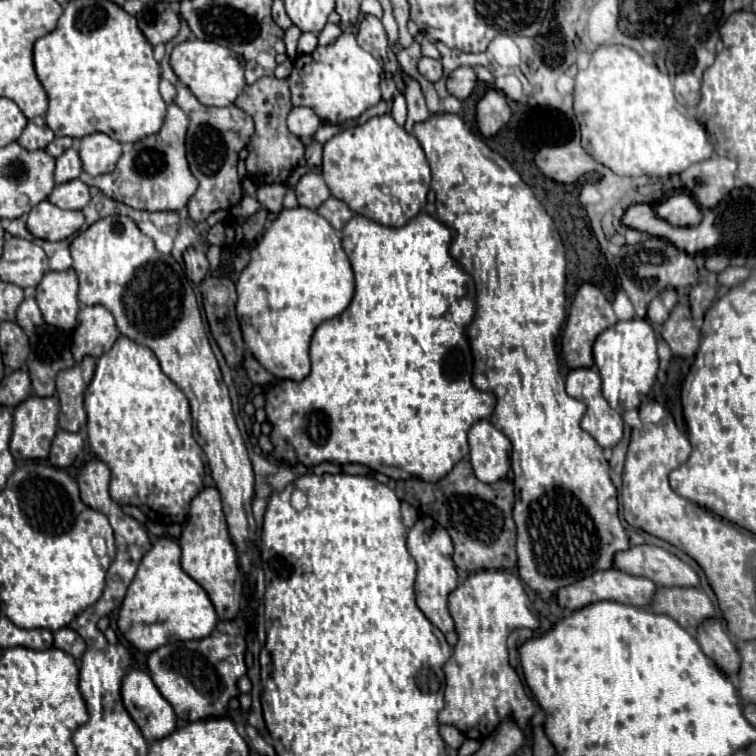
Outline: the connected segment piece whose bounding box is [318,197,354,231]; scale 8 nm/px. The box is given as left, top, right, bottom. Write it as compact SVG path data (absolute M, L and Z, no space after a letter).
M330 197L328 201L324 201L320 207L318 207L318 213L328 219L328 223L336 229L336 231L342 231L342 227L352 219L352 211L348 209L346 203L342 203L340 199L336 197Z

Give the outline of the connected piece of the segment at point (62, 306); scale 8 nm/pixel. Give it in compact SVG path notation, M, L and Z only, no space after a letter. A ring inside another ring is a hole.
M74 269L46 273L36 287L36 303L44 321L70 331L76 327L78 315L78 277Z

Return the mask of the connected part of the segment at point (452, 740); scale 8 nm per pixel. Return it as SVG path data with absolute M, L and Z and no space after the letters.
M440 725L440 735L446 741L446 745L452 749L460 749L460 745L466 741L466 737L452 725Z

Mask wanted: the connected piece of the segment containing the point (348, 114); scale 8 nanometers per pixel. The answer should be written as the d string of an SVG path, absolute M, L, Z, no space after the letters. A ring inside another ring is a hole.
M342 33L336 43L318 47L314 53L298 59L288 77L292 105L310 107L322 121L328 123L358 119L368 107L380 101L380 71L382 65L356 43L354 35Z

